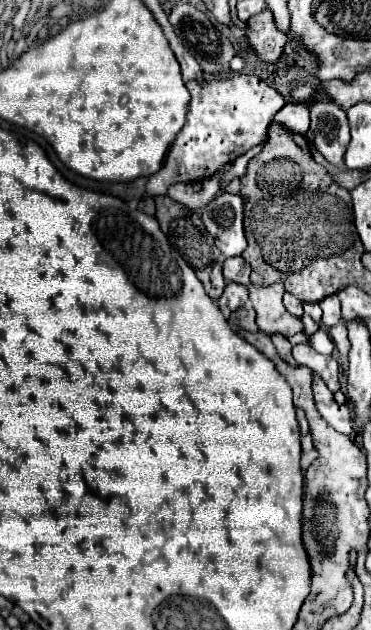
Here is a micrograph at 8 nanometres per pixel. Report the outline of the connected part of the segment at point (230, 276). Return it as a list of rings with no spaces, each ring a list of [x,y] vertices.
[[[231,257],[231,259],[225,259],[223,263],[223,275],[225,275],[225,281],[233,281],[233,283],[241,283],[241,285],[249,285],[249,263],[245,263],[243,257]]]

